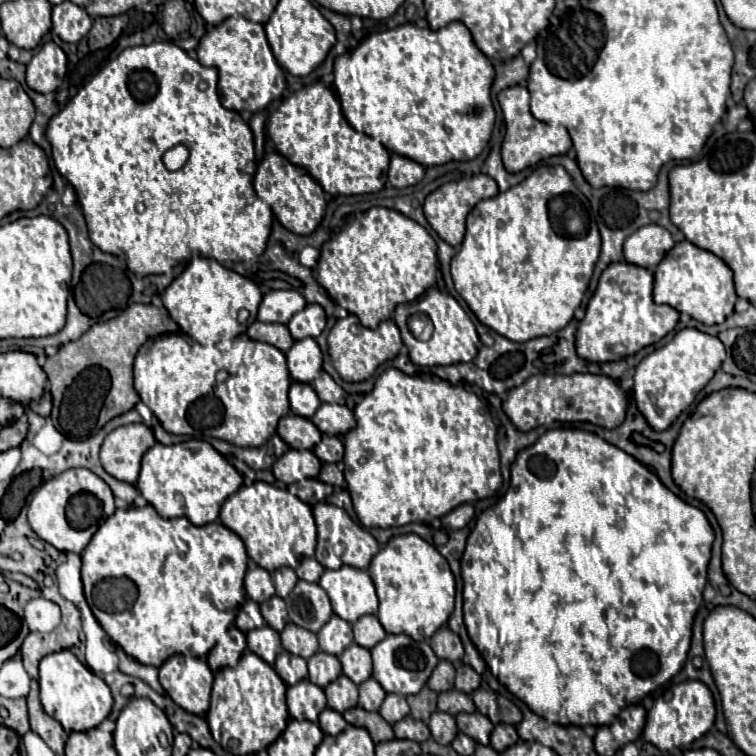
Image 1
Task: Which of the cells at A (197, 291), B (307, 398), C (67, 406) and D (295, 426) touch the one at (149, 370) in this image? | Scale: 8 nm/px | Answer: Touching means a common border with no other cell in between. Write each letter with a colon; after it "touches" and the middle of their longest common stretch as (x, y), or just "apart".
A: touches (217, 339)
B: touches (288, 397)
C: touches (133, 370)
D: touches (278, 422)

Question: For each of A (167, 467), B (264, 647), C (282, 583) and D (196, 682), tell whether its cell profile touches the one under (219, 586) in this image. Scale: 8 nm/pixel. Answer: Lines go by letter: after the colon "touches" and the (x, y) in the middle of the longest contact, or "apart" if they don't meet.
A: touches (180, 516)
B: touches (246, 640)
C: apart
D: touches (193, 656)

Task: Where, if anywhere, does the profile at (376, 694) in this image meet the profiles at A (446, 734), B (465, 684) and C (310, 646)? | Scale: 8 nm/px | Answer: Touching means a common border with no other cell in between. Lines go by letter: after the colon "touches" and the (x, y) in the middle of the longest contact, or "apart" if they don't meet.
A: apart
B: apart
C: apart

